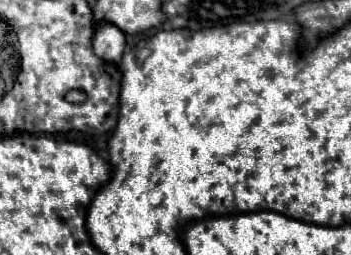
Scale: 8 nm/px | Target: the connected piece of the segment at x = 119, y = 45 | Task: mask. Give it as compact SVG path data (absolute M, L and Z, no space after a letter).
M98 23L92 37L94 53L106 63L120 63L124 53L124 33L112 23Z

